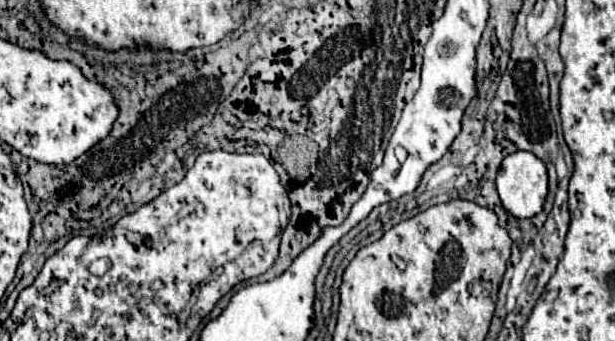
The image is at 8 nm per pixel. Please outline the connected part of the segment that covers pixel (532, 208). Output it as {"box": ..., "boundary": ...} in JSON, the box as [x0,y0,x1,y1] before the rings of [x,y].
{"box":[496,150,548,218],"boundary":[[[518,150],[514,154],[508,154],[498,170],[496,188],[500,194],[500,200],[504,208],[516,216],[516,218],[532,218],[538,212],[542,212],[546,194],[548,194],[548,172],[540,158],[536,158],[532,152]]]}

